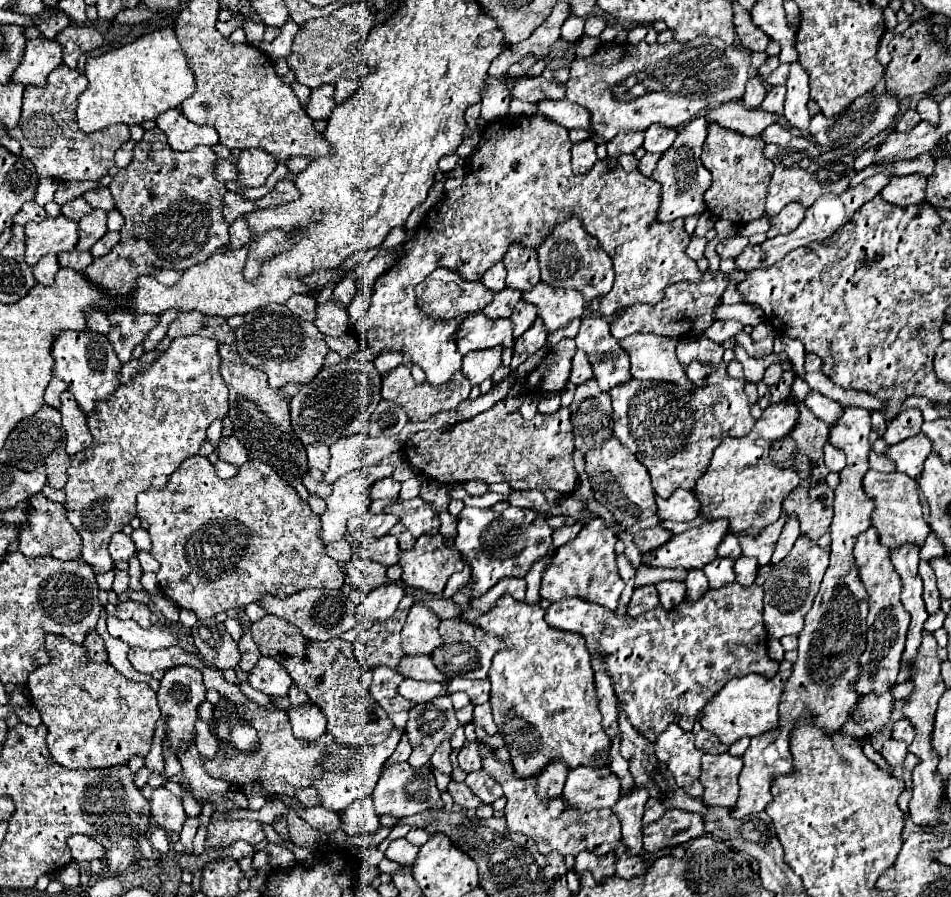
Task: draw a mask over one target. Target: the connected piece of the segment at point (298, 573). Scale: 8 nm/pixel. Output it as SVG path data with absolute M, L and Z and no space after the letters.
M191 456L173 472L163 490L149 490L137 496L137 516L151 524L151 556L161 564L157 572L161 592L179 608L193 610L197 618L243 608L265 594L285 598L305 588L341 588L345 580L341 566L327 556L325 544L317 534L321 528L319 516L311 512L293 486L259 460L247 460L237 476L221 480L207 458Z

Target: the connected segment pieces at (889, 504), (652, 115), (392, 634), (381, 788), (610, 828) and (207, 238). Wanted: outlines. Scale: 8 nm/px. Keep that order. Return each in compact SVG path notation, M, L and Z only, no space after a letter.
M869 470L863 476L863 490L867 496L871 496L875 500L875 510L871 514L871 526L877 528L879 532L879 542L887 548L897 548L903 544L917 544L923 546L927 534L929 534L929 526L923 520L921 514L921 504L919 504L919 490L917 490L917 480L901 474L901 472L893 472L893 474L881 474L875 470Z
M695 38L689 42L677 44L617 44L613 48L601 46L589 58L573 60L571 78L567 82L567 100L583 106L591 114L591 130L605 138L607 142L617 136L619 130L647 130L651 124L663 124L679 128L685 122L693 120L697 114L703 116L707 110L729 102L739 100L745 92L745 82L749 80L751 52L739 46L725 46L717 38Z
M405 596L393 614L385 622L375 622L369 630L361 632L355 640L355 656L365 670L375 670L377 666L387 666L397 670L405 652L401 650L401 630L405 618L413 606L413 596Z
M401 762L401 764L387 768L381 774L377 788L375 788L375 794L373 794L377 814L379 816L389 814L389 816L395 816L395 818L405 818L405 816L413 816L413 814L419 814L423 810L429 810L439 798L441 798L441 794L435 786L433 772L427 766L421 768L421 770L413 770L409 766L409 762Z
M479 742L479 746L483 756L483 770L487 770L503 786L507 798L507 806L505 806L507 828L511 832L531 836L537 842L541 854L549 854L555 850L563 856L569 854L577 856L579 852L589 850L601 856L611 852L621 842L621 822L615 818L615 814L609 808L593 810L589 814L579 814L579 810L565 808L565 800L561 796L543 802L537 796L537 778L517 778L517 774L513 774L511 762L499 762L489 744Z
M153 128L137 142L133 162L119 170L109 184L115 208L125 218L121 240L109 254L93 260L83 272L85 278L109 298L117 300L117 310L107 310L103 306L99 306L99 310L103 310L111 322L107 338L123 364L131 360L133 348L143 344L145 336L159 324L157 316L135 318L133 312L125 310L125 298L137 288L135 278L165 268L187 270L193 264L207 260L217 248L229 242L229 224L221 214L221 198L227 190L213 176L215 158L211 148L203 145L187 152L171 150L165 134L159 128Z

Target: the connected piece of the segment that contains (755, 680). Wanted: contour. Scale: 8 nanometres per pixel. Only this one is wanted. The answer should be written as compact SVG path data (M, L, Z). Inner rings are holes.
M791 670L779 672L775 678L765 680L759 674L747 674L741 678L733 678L729 680L719 694L713 696L713 700L709 704L705 704L699 712L699 724L713 732L721 744L731 746L733 742L749 736L759 736L765 734L769 730L775 730L779 726L779 716L777 716L777 706L781 700L781 692L783 686L787 682L787 678L791 676Z

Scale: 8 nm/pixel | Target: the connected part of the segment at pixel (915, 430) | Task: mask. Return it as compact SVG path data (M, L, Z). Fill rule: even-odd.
M905 408L893 422L887 424L887 432L883 436L883 440L893 446L901 440L907 440L909 436L915 436L921 432L921 424L923 424L923 414L917 408Z

